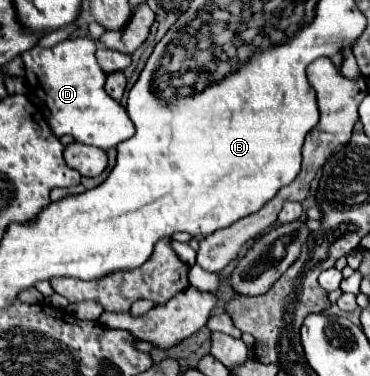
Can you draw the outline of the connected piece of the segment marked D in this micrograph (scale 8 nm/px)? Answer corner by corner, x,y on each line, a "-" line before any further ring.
67,38
53,48
35,46
21,58
25,64
25,80
31,88
37,88
37,92
43,92
45,96
45,104
49,108
47,122
57,138
71,134
77,142
109,150
133,136
135,128
127,116
127,110
103,90
107,74
95,60
93,38

